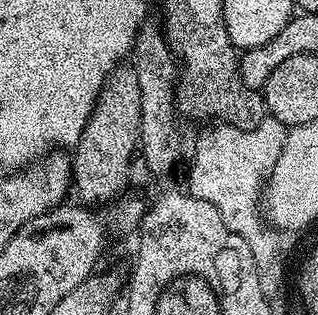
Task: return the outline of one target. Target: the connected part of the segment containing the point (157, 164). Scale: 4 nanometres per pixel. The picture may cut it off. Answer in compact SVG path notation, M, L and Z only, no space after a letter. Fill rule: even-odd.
M145 21L140 25L140 32L132 42L130 63L133 63L134 73L138 77L138 93L142 93L142 117L140 118L139 150L144 151L144 163L156 175L168 175L176 167L180 159L180 131L176 128L177 112L174 110L176 84L178 79L178 60L164 40L164 32L159 22Z

